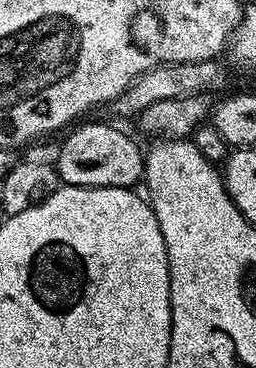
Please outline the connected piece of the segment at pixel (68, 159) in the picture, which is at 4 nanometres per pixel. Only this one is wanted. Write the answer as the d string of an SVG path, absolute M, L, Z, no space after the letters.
M105 122L78 125L64 135L57 154L57 174L66 186L94 186L95 188L133 188L145 177L145 155L117 126Z

